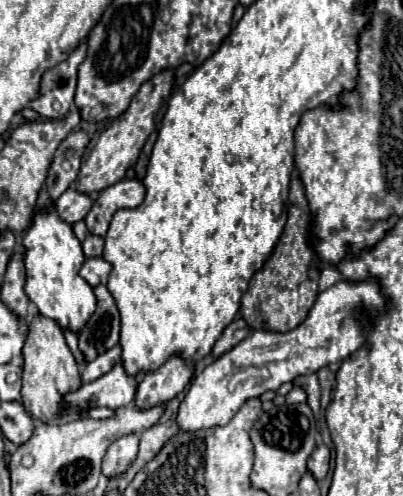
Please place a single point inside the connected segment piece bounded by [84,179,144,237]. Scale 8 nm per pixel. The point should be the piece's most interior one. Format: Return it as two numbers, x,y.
125,194

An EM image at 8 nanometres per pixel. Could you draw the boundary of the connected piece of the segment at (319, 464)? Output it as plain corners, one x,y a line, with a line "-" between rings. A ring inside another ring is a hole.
318,445
308,459
308,469
316,479
324,479
330,467
330,451
326,445

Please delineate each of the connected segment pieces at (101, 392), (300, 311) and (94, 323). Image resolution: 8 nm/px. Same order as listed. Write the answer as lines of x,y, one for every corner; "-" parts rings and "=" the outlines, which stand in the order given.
122,365
112,367
106,375
92,383
82,383
76,391
68,391
62,399
62,415
82,417
94,407
126,407
134,401
136,377
126,375
=
294,175
290,183
290,205
288,205
288,223
260,271
250,279
248,291
242,295
240,315
252,329
272,329
272,331
290,331
300,325
318,295
320,267
314,265
314,255
308,245
310,231
310,209
304,195
300,179
=
98,285
94,295
98,299
98,309
92,313
86,327
78,331
78,347
86,363
112,349
120,339
120,313
116,311
110,291
104,285

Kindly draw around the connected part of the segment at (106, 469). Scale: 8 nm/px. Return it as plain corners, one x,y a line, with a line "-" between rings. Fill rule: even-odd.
124,435
120,439
116,439
104,459
102,459
102,473
112,479
112,477
120,477
128,471
128,467
134,463
138,455
138,437
136,435

